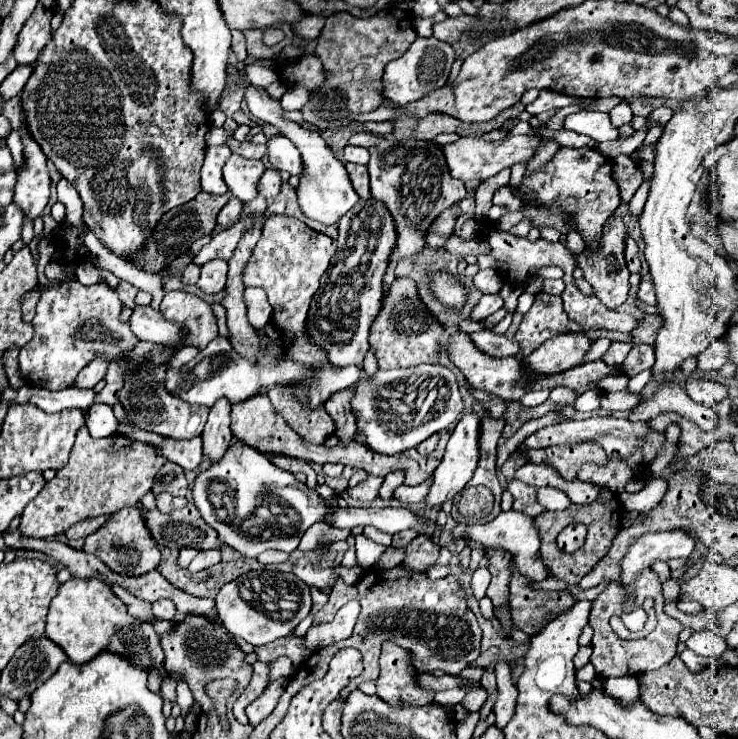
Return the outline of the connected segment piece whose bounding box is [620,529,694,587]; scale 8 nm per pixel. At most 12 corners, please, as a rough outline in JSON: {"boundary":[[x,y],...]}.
{"boundary":[[682,529],[640,537],[622,559],[632,587],[652,561],[690,557],[694,537]]}

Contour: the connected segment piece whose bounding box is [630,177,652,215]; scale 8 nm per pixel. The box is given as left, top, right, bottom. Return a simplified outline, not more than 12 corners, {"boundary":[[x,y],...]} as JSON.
{"boundary":[[652,177],[640,185],[636,195],[630,199],[630,211],[642,213],[646,197],[650,193]]}

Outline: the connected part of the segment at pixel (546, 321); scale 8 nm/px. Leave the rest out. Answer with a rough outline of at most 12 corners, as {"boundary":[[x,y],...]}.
{"boundary":[[542,291],[524,315],[516,341],[528,357],[546,339],[576,329],[562,297]]}

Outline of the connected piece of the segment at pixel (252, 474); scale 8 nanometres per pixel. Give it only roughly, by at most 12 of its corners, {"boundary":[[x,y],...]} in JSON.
{"boundary":[[234,441],[196,475],[204,521],[244,557],[292,553],[318,521],[432,537],[406,507],[330,507]]}

